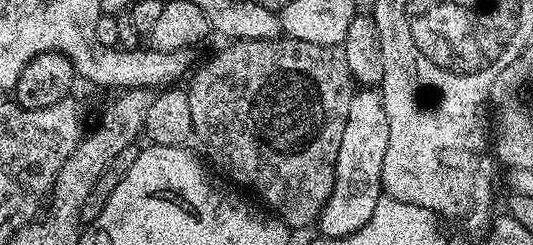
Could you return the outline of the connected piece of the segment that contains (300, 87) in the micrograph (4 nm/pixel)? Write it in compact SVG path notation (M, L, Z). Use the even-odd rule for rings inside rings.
M281 37L266 41L242 41L241 39L229 42L209 61L200 68L192 79L192 84L186 87L192 114L192 130L195 138L201 139L208 146L212 159L233 179L241 188L249 187L256 195L261 195L267 206L279 218L288 224L289 228L308 227L320 218L320 210L332 195L334 177L336 176L336 162L338 161L338 145L342 145L342 133L346 129L346 121L350 113L350 101L354 94L354 80L350 73L350 65L346 65L346 57L340 47L326 45L310 45L310 41L298 41Z

